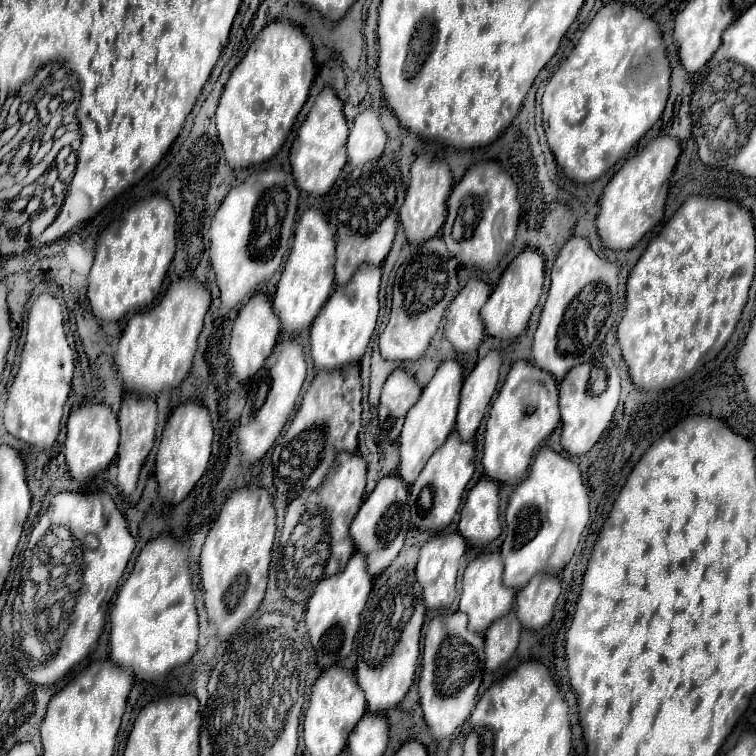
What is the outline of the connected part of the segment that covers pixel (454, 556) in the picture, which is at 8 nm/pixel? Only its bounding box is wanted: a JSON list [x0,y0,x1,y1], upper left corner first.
[415,534,467,612]

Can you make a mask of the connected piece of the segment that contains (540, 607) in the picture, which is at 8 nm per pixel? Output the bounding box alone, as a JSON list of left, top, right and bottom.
[515,574,561,630]

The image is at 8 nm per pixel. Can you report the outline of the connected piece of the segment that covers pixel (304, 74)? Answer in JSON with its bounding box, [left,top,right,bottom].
[217,22,315,168]

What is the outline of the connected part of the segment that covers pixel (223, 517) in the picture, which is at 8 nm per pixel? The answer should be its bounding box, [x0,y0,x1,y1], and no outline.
[199,486,275,640]

